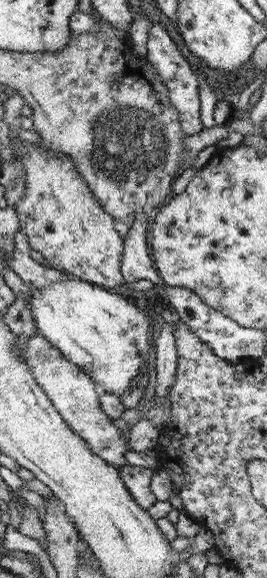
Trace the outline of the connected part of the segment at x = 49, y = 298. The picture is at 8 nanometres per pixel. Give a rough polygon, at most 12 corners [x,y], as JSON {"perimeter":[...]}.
{"perimeter":[[31,289],[37,334],[119,398],[153,319],[119,292]]}

